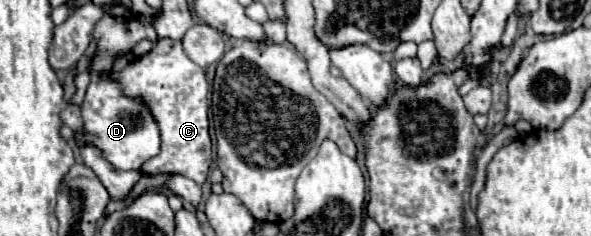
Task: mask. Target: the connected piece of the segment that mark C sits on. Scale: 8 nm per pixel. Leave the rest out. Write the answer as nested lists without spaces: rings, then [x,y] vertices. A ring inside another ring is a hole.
[[[163,38],[155,44],[151,52],[141,58],[135,58],[117,72],[125,94],[143,96],[153,112],[157,124],[161,124],[161,154],[145,162],[145,174],[163,174],[175,172],[203,184],[211,166],[211,140],[209,140],[209,120],[207,120],[207,78],[201,66],[191,62],[181,42]]]

